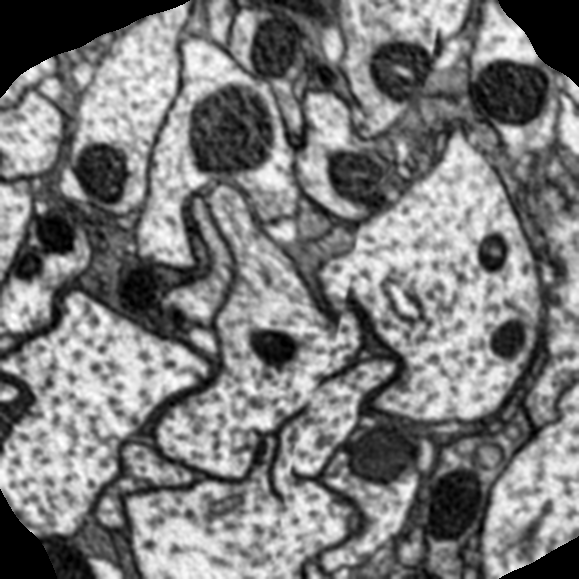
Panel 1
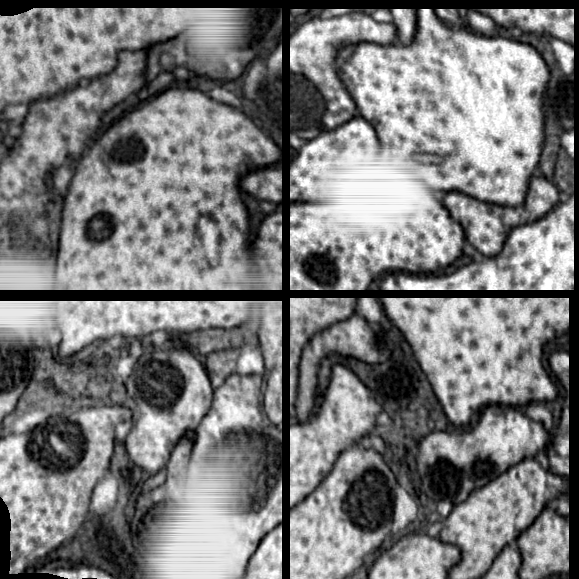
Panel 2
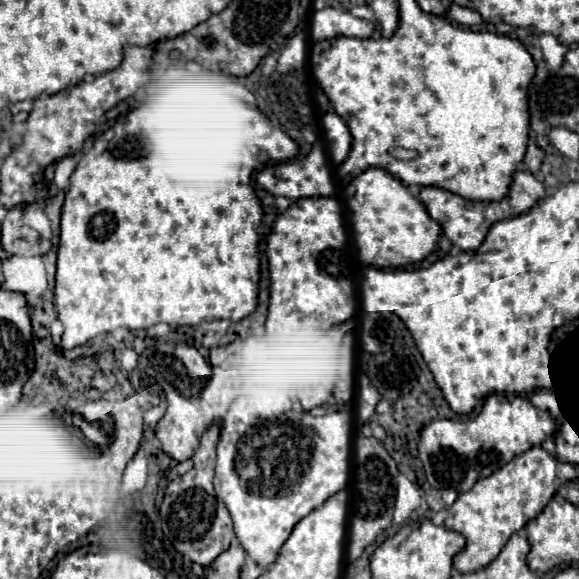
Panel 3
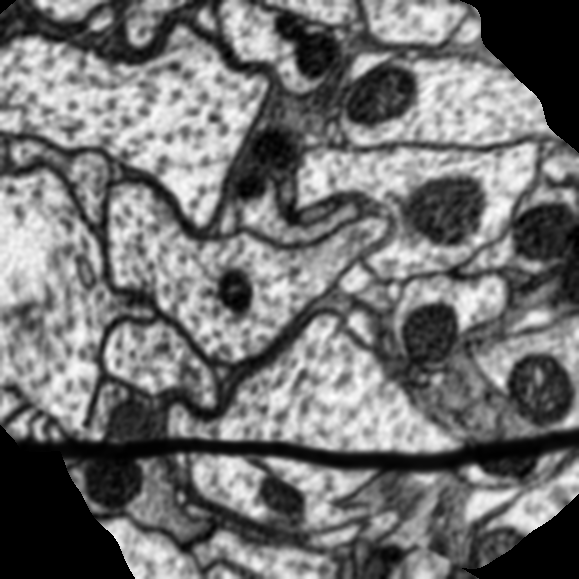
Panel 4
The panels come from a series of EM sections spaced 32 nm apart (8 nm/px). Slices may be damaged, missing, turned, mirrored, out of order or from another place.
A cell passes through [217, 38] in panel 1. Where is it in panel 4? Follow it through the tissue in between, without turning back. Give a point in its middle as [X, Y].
[563, 163]

